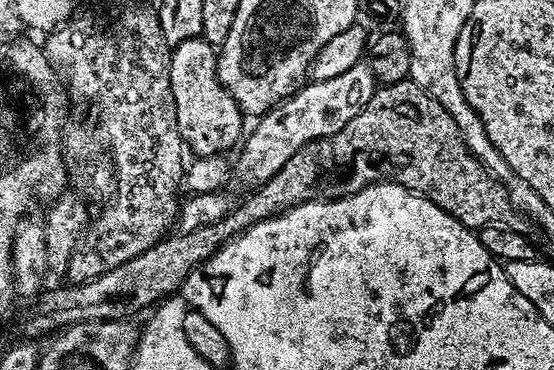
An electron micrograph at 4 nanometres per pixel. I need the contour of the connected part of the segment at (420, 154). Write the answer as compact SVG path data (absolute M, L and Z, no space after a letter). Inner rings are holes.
M396 82L390 86L378 85L374 89L371 100L360 110L355 117L347 120L339 132L335 132L326 138L318 138L316 142L309 142L303 148L271 176L271 180L262 182L242 202L238 201L232 210L229 210L223 220L215 220L215 224L207 224L204 228L197 228L195 232L174 233L174 238L166 237L147 248L139 256L119 264L119 268L113 268L105 275L99 275L95 279L81 282L77 285L64 284L54 290L42 289L32 303L33 310L29 310L17 322L17 330L22 339L37 340L40 334L46 336L54 332L60 332L66 326L74 326L76 322L119 322L132 319L132 314L140 310L148 311L156 307L158 303L177 293L177 289L187 280L187 276L195 267L206 262L219 248L226 246L230 240L239 234L244 234L247 228L262 222L264 218L273 218L277 214L297 206L300 202L330 202L336 198L346 198L355 192L359 192L364 186L370 186L373 182L394 182L403 188L407 188L412 194L418 194L421 198L431 200L443 212L455 216L459 224L470 228L482 226L495 226L504 224L512 230L524 231L527 218L524 213L515 212L515 207L509 200L509 193L497 179L492 178L483 168L483 164L463 144L463 138L459 128L455 128L455 120L451 120L447 108L439 104L419 84L410 82Z

